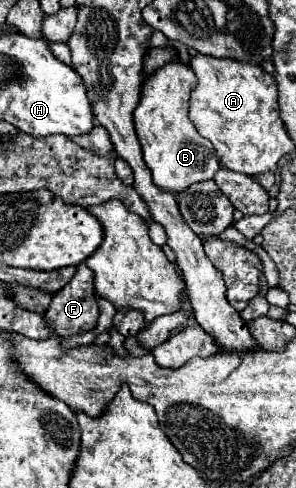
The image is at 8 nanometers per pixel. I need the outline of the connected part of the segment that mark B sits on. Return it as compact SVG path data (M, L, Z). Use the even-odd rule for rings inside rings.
M166 63L154 75L144 79L142 97L134 111L134 123L142 145L144 163L152 171L154 183L170 193L182 193L194 183L208 181L220 169L220 161L214 155L212 143L198 135L188 117L190 93L194 87L196 77L188 65Z

